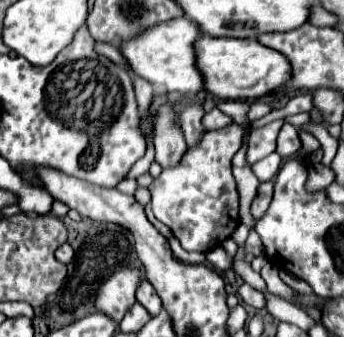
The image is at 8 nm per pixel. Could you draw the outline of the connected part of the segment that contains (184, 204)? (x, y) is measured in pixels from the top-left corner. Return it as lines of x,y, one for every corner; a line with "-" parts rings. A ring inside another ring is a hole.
231,123
219,131
207,131
203,135
203,141
195,149
189,149
183,155
183,161
175,169
163,171
149,185
153,215
173,231
173,235
179,239
179,243
185,251
207,253
213,247
217,247
221,241
225,241
237,227
237,223
239,223
239,193
237,193
237,183
231,173
231,159
233,159
235,151
241,149
243,135
245,135
245,125
239,125
239,123

